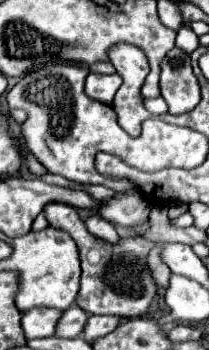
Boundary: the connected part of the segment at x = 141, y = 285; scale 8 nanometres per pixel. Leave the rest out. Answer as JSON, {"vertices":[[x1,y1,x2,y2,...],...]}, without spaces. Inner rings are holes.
{"vertices":[[56,202,46,204,44,216,50,226,68,232,70,238,76,242,82,264,82,280,80,280,76,306,82,306,82,310,90,316,106,314,118,318,136,318,148,312,148,306,158,290,146,266,146,254,152,248,152,242,140,236,124,238,118,244,108,244,100,238,94,238,92,234,86,232,86,226,80,220,76,208,68,204,56,204]]}

